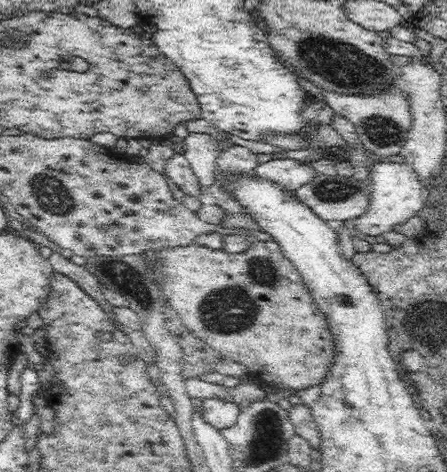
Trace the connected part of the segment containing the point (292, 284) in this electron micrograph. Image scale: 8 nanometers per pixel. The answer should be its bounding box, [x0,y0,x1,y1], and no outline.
[151,239,335,391]

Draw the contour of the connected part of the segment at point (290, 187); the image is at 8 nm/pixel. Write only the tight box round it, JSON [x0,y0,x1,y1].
[254,158,317,193]

